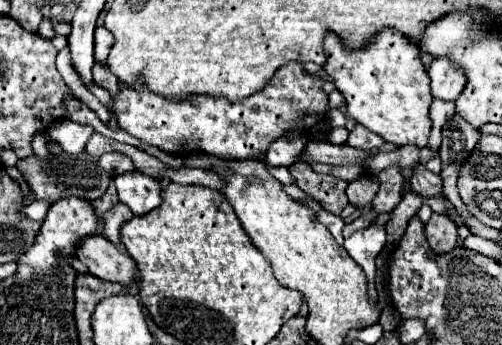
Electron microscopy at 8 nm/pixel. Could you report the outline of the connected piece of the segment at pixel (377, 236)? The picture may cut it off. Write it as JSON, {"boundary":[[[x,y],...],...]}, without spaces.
{"boundary":[[[372,224],[364,230],[358,230],[344,240],[344,248],[350,254],[350,258],[354,258],[354,262],[360,264],[362,270],[366,272],[370,300],[380,311],[382,311],[382,307],[378,304],[378,292],[374,284],[376,274],[374,260],[380,254],[380,250],[384,248],[384,244],[386,244],[386,228],[380,224]]]}

